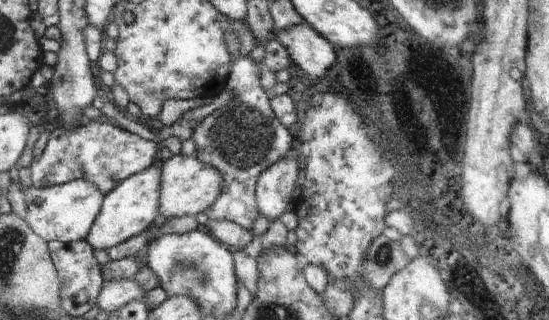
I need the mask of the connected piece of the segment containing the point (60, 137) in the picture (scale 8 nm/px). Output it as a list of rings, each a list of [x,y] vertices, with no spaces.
[[[87,120],[71,130],[58,125],[50,132],[42,154],[29,166],[35,188],[57,186],[82,180],[95,185],[104,195],[110,193],[127,177],[140,173],[157,161],[159,144],[130,131],[116,127],[108,121]]]

